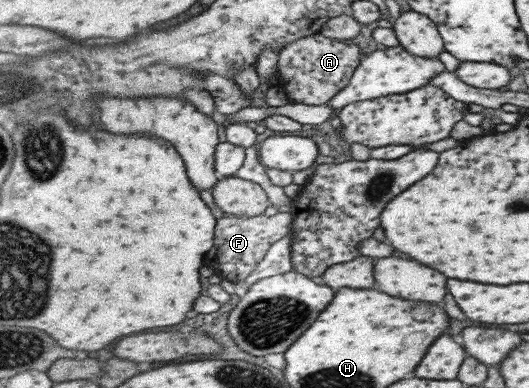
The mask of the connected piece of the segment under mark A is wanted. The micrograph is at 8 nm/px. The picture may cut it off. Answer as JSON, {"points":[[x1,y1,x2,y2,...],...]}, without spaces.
{"points":[[321,34,303,37,299,41,289,43,279,51,277,70,280,72,279,86,287,91,292,103,305,105,323,105,345,89,364,59,361,47,343,43]]}

